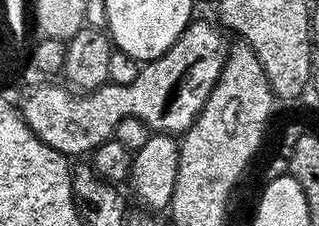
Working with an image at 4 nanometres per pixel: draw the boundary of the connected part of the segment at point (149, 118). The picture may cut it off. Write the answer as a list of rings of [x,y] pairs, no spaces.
[[[193,19],[188,22],[180,38],[165,53],[153,61],[143,62],[137,68],[140,70],[137,71],[133,81],[124,81],[121,85],[107,83],[87,91],[73,91],[63,84],[60,86],[41,83],[25,92],[24,105],[19,106],[20,115],[30,127],[30,131],[38,135],[38,139],[42,139],[42,143],[54,147],[54,151],[63,153],[69,159],[79,158],[79,153],[91,154],[92,150],[97,149],[102,143],[113,140],[118,123],[122,123],[122,119],[127,117],[142,119],[142,123],[146,123],[149,130],[154,133],[183,135],[196,122],[196,117],[202,111],[206,99],[220,82],[220,72],[230,48],[230,41],[224,36],[225,30],[219,24],[211,25],[208,21]]]

